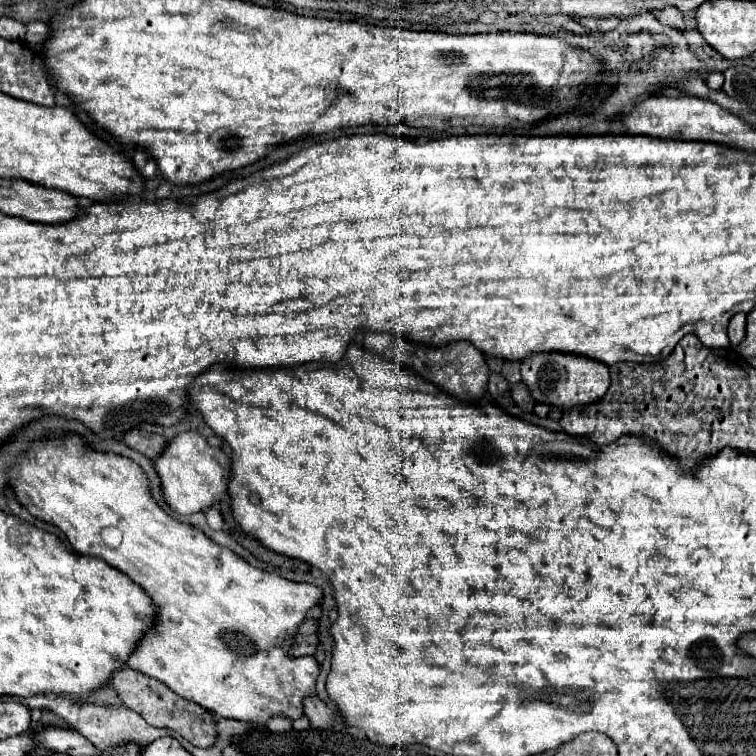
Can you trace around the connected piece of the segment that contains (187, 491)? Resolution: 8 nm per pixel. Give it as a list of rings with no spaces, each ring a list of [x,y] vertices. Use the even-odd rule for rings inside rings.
[[[180,432],[172,440],[168,440],[164,452],[160,452],[158,458],[152,460],[154,470],[162,484],[162,496],[166,504],[178,512],[178,514],[194,514],[200,510],[206,510],[214,504],[218,496],[226,496],[226,480],[230,476],[230,462],[228,456],[208,446],[206,438],[198,432]],[[226,478],[226,480],[224,480]]]

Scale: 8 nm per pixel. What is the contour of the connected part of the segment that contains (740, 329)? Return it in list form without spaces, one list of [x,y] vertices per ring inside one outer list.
[[[734,314],[730,324],[728,324],[728,338],[730,338],[730,344],[736,346],[742,342],[744,338],[744,326],[746,326],[746,314]]]

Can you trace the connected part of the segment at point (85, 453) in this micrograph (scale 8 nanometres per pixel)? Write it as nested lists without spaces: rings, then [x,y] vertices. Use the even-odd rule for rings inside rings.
[[[62,432],[62,434],[46,434],[40,442],[36,442],[28,452],[24,452],[18,462],[12,466],[10,474],[8,474],[8,484],[14,490],[16,500],[36,518],[46,520],[48,524],[58,526],[70,540],[72,548],[78,554],[84,556],[94,556],[100,558],[104,562],[108,562],[110,566],[118,568],[120,572],[124,572],[132,582],[136,582],[152,600],[152,604],[156,606],[156,618],[154,624],[146,630],[146,634],[142,636],[142,640],[138,640],[132,656],[128,656],[128,668],[138,670],[142,674],[148,674],[160,682],[164,682],[172,692],[176,692],[178,696],[200,704],[202,708],[216,712],[222,718],[234,718],[234,720],[246,720],[246,722],[266,722],[270,716],[286,716],[286,718],[300,718],[302,716],[302,700],[306,696],[314,696],[314,684],[318,678],[318,662],[312,656],[302,656],[302,658],[290,658],[288,656],[288,648],[292,644],[292,636],[296,634],[298,626],[302,624],[306,612],[318,604],[318,600],[322,598],[322,590],[312,586],[312,584],[300,584],[300,582],[292,582],[286,580],[278,574],[272,572],[264,572],[260,568],[250,566],[248,562],[244,562],[240,556],[236,556],[232,550],[222,548],[218,544],[214,544],[210,538],[206,538],[206,534],[202,534],[200,530],[194,530],[192,526],[178,522],[174,518],[170,518],[166,512],[162,512],[162,508],[150,498],[148,494],[148,480],[142,474],[140,466],[136,462],[132,462],[126,456],[114,454],[114,452],[100,452],[94,450],[90,444],[86,444],[82,440],[80,434],[74,432]],[[106,540],[112,540],[112,544],[116,546],[108,546]]]

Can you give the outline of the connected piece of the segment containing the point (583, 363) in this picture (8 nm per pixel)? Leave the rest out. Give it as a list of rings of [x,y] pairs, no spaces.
[[[536,352],[520,362],[520,372],[536,402],[558,406],[560,410],[596,402],[606,394],[610,386],[610,372],[606,364],[566,352]]]

